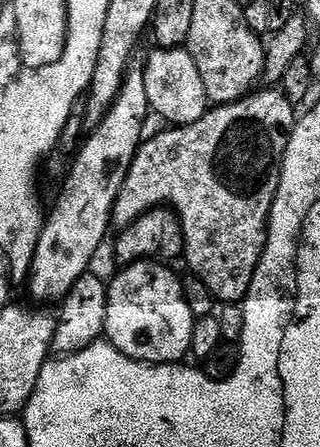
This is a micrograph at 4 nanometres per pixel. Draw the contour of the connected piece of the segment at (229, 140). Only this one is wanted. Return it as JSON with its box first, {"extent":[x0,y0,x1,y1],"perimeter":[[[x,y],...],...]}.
{"extent":[113,89,299,304],"perimeter":[[[281,89],[254,90],[244,99],[223,103],[205,112],[199,121],[173,125],[154,139],[146,138],[137,151],[121,196],[113,207],[113,223],[124,229],[155,207],[168,205],[181,218],[185,231],[184,258],[189,258],[189,271],[203,283],[222,304],[240,304],[249,294],[255,269],[265,252],[269,236],[269,215],[281,184],[281,166],[289,139],[299,118],[295,105]]]}

